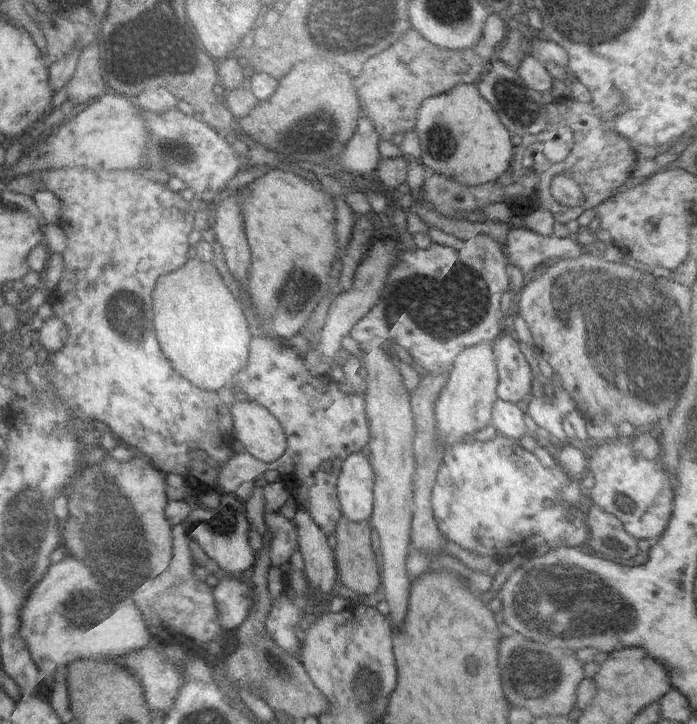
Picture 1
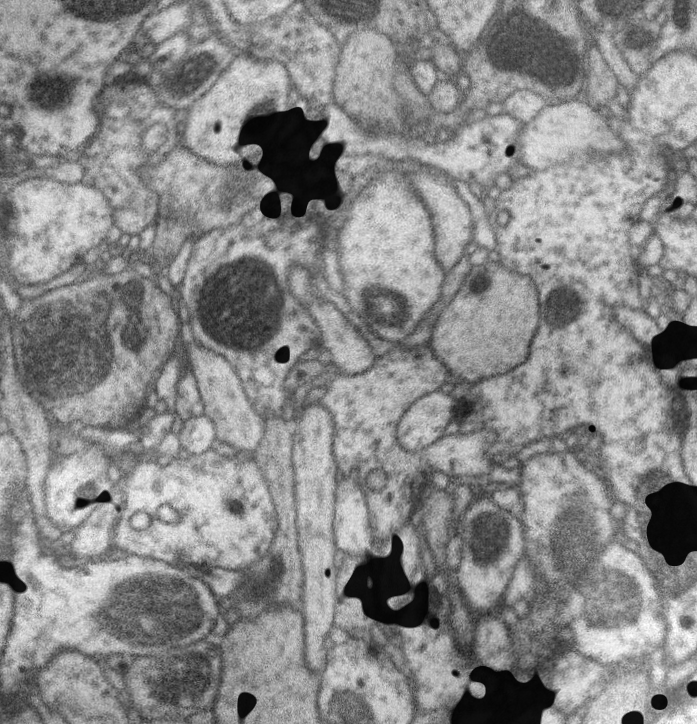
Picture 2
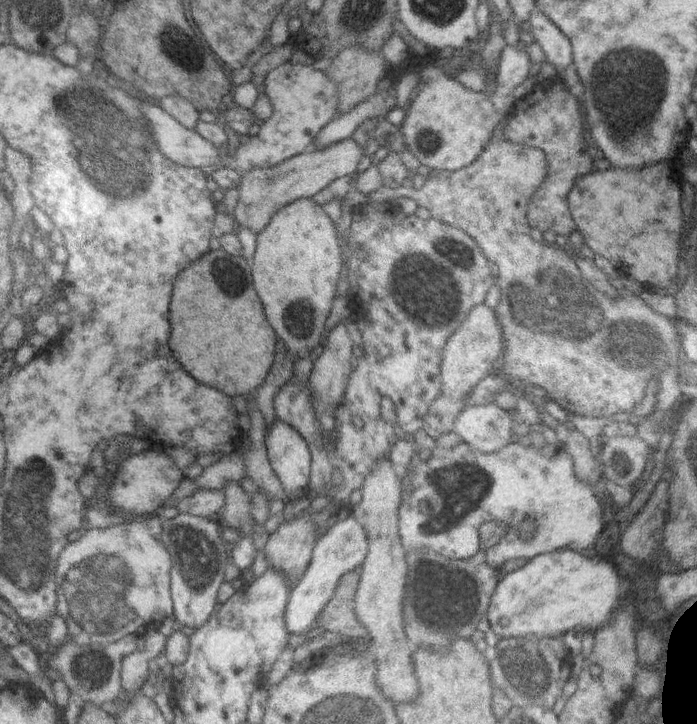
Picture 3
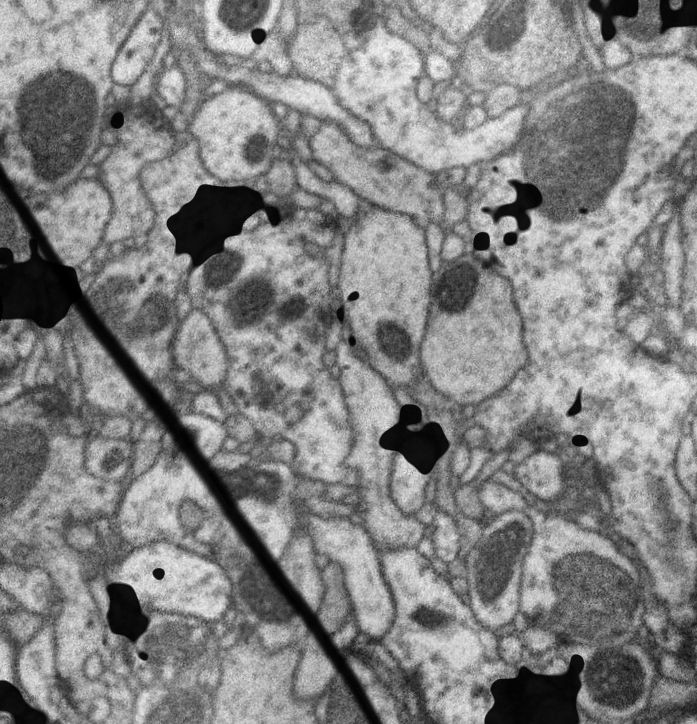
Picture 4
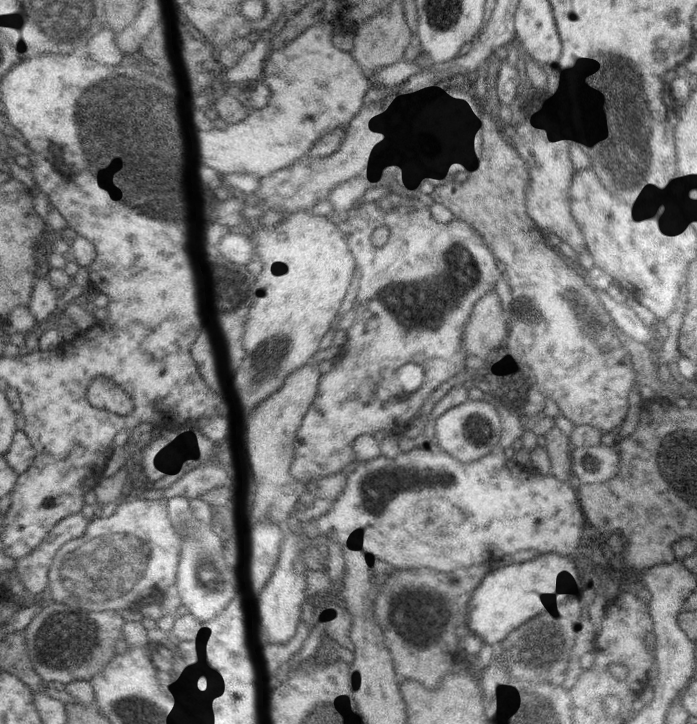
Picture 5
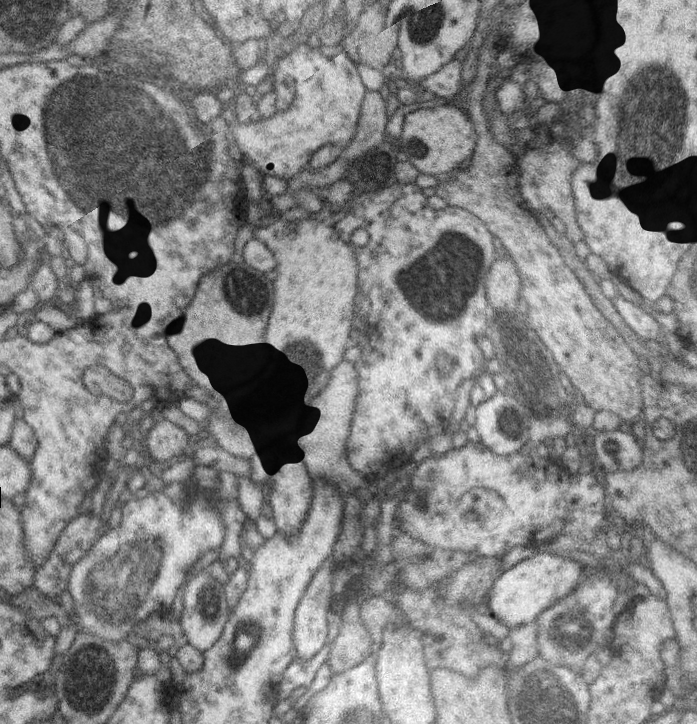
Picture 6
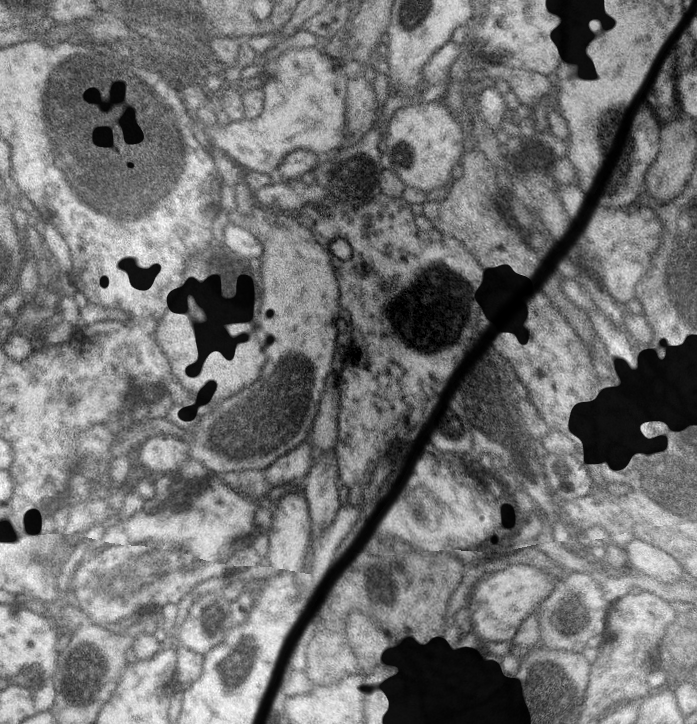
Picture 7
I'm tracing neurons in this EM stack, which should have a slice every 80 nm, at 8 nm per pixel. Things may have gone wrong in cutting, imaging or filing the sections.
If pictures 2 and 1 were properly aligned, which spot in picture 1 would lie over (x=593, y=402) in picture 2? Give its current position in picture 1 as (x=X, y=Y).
(x=92, y=407)

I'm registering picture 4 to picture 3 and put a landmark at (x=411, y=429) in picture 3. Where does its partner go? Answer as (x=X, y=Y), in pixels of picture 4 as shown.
(x=269, y=431)

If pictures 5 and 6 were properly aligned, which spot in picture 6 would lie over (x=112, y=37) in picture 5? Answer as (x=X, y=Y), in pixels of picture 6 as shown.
(x=74, y=41)

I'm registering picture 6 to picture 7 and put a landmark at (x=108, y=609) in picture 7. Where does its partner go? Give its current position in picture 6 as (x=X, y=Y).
(x=112, y=609)

